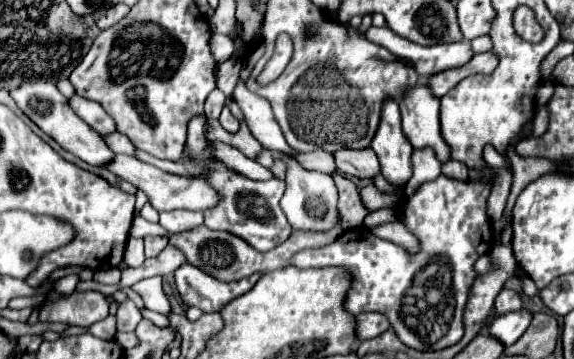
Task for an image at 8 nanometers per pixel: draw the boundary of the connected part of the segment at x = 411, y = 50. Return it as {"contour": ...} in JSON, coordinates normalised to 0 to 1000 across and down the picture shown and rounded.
{"contour":[[[650,70],[636,86],[636,103],[657,125],[674,131],[685,153],[709,164],[723,187],[730,214],[737,220],[747,220],[779,192],[807,187],[824,159],[821,114],[800,114],[789,125],[733,131],[726,120],[716,120],[695,103],[678,75],[650,75]]]}

